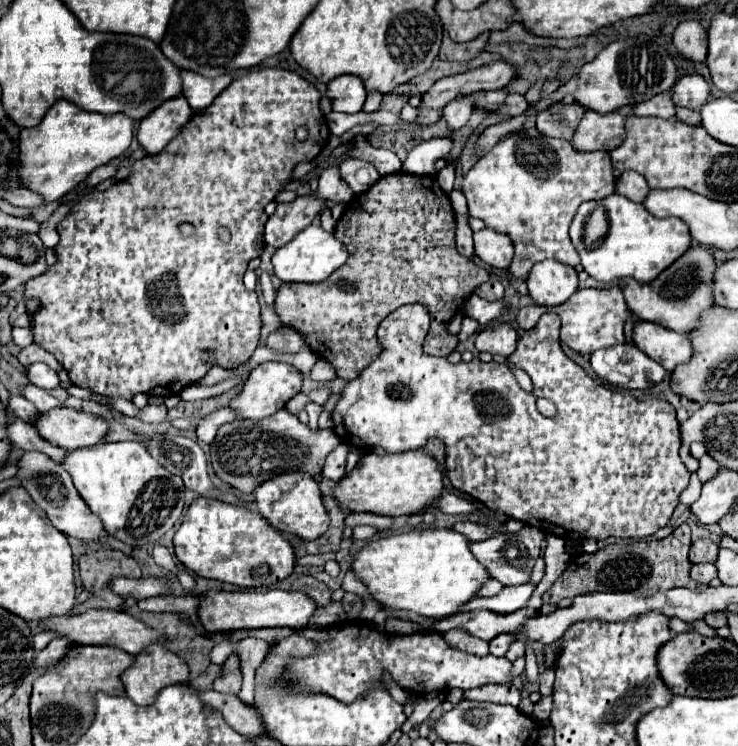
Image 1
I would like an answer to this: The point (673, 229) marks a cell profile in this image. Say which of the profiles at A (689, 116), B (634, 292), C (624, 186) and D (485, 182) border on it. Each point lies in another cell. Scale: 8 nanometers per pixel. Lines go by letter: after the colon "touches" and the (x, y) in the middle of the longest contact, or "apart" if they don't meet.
A: apart
B: touches (659, 273)
C: touches (627, 198)
D: touches (573, 219)

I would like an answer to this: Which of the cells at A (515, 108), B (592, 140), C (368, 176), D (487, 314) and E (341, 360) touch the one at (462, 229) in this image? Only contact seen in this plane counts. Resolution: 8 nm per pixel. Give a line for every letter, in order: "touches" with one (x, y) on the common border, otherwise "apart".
A: apart
B: apart
C: apart
D: apart
E: touches (455, 243)

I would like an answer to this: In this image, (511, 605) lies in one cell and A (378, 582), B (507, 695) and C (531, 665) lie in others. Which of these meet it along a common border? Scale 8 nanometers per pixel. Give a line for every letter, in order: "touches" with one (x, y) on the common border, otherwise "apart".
A: touches (468, 602)
B: apart
C: apart

